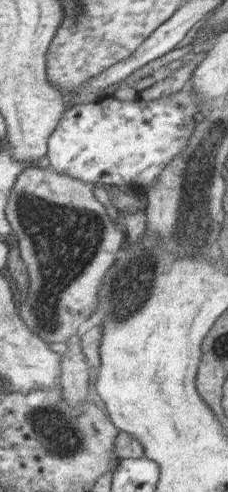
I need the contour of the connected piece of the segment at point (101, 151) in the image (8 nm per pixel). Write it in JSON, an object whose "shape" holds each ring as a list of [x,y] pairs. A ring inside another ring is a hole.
{"shape":[[[191,81],[184,87],[165,97],[145,101],[138,97],[132,101],[122,101],[115,97],[104,97],[97,102],[74,104],[58,121],[57,127],[48,139],[50,167],[59,173],[81,179],[85,183],[107,184],[149,192],[157,184],[157,177],[187,147],[196,128],[196,93]]]}

